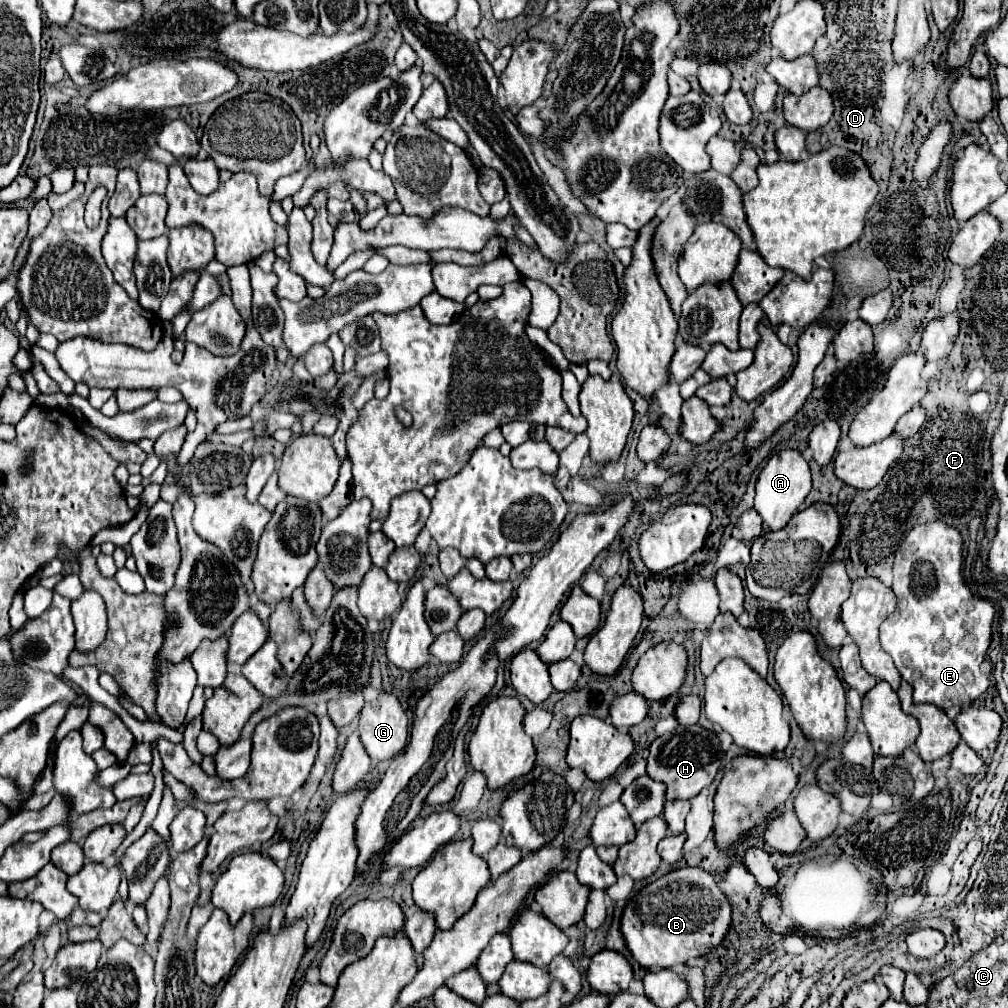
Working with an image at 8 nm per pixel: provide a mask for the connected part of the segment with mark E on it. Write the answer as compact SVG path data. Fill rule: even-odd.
M931 521L915 525L909 535L903 539L895 553L893 563L893 593L897 597L895 611L881 623L879 639L881 647L893 657L895 667L901 677L913 687L915 703L931 703L939 709L949 709L953 705L969 705L989 687L989 677L981 673L981 663L985 661L987 649L993 639L993 619L995 605L987 599L981 599L971 593L961 577L963 563L963 537L961 533L943 523Z

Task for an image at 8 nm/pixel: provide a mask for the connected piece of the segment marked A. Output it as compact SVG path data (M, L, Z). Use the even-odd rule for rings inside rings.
M781 449L775 453L757 479L757 495L755 495L755 511L763 517L765 525L771 531L779 531L789 523L793 513L797 513L799 505L805 501L811 491L811 471L799 449Z

